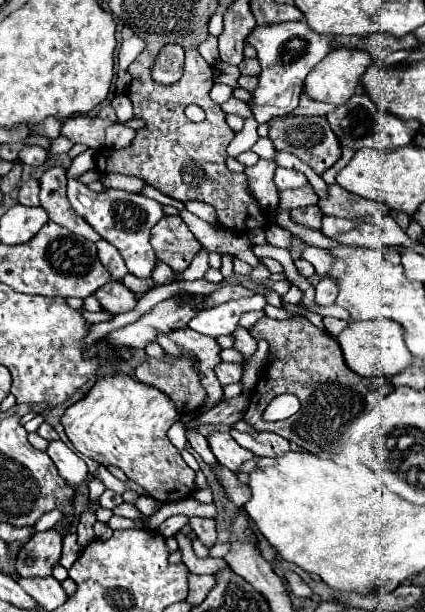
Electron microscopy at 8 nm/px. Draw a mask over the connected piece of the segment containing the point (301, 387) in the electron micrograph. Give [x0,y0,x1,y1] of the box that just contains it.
[243,316,395,454]

